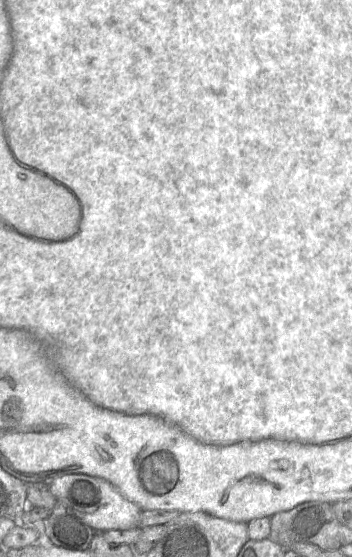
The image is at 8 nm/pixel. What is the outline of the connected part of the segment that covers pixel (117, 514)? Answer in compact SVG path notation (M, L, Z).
M67 474L47 483L50 492L67 504L75 514L96 532L139 528L141 508L125 498L110 482L87 474Z

